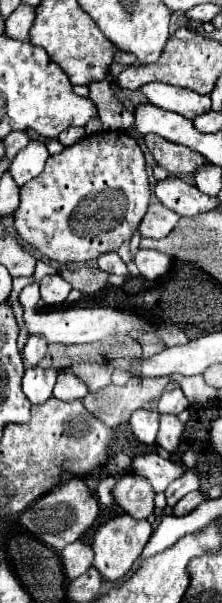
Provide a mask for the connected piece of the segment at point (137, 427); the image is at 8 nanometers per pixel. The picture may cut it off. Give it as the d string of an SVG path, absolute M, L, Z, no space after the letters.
M138 408L130 414L130 426L142 444L154 444L158 432L158 412L150 408Z

